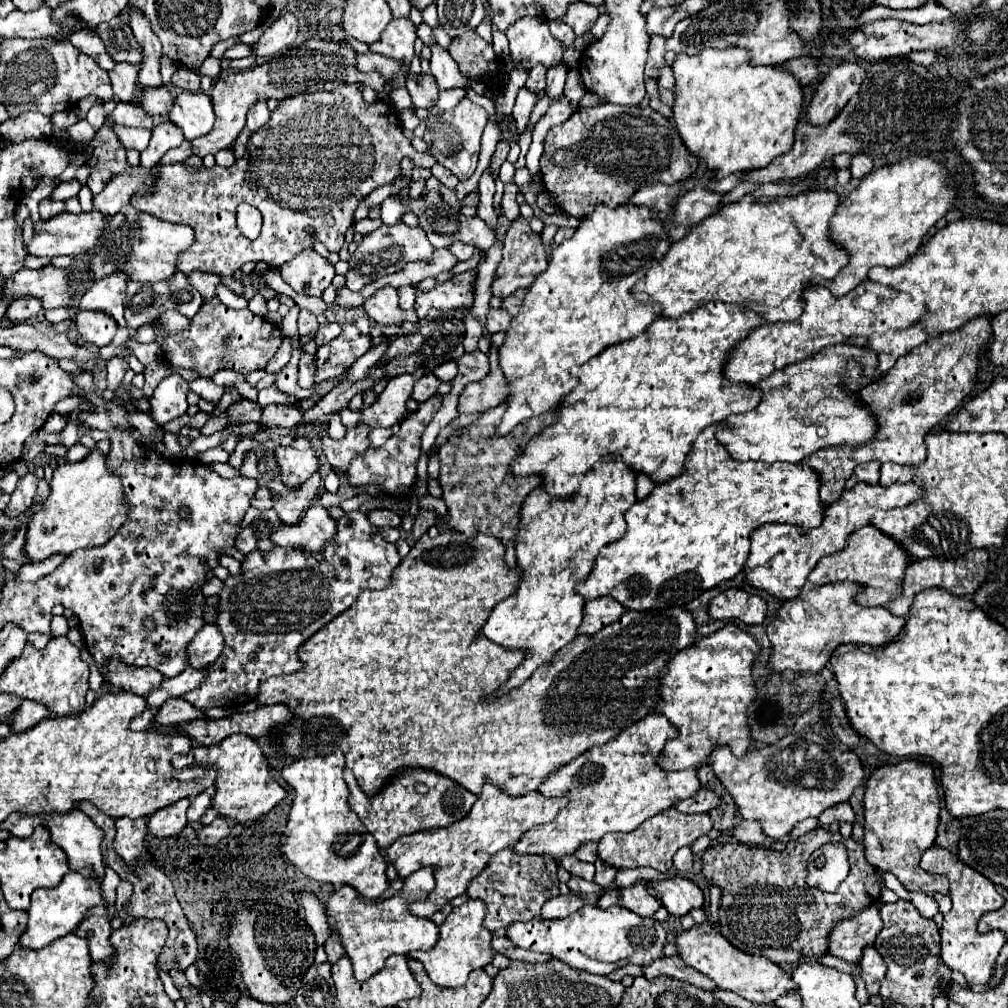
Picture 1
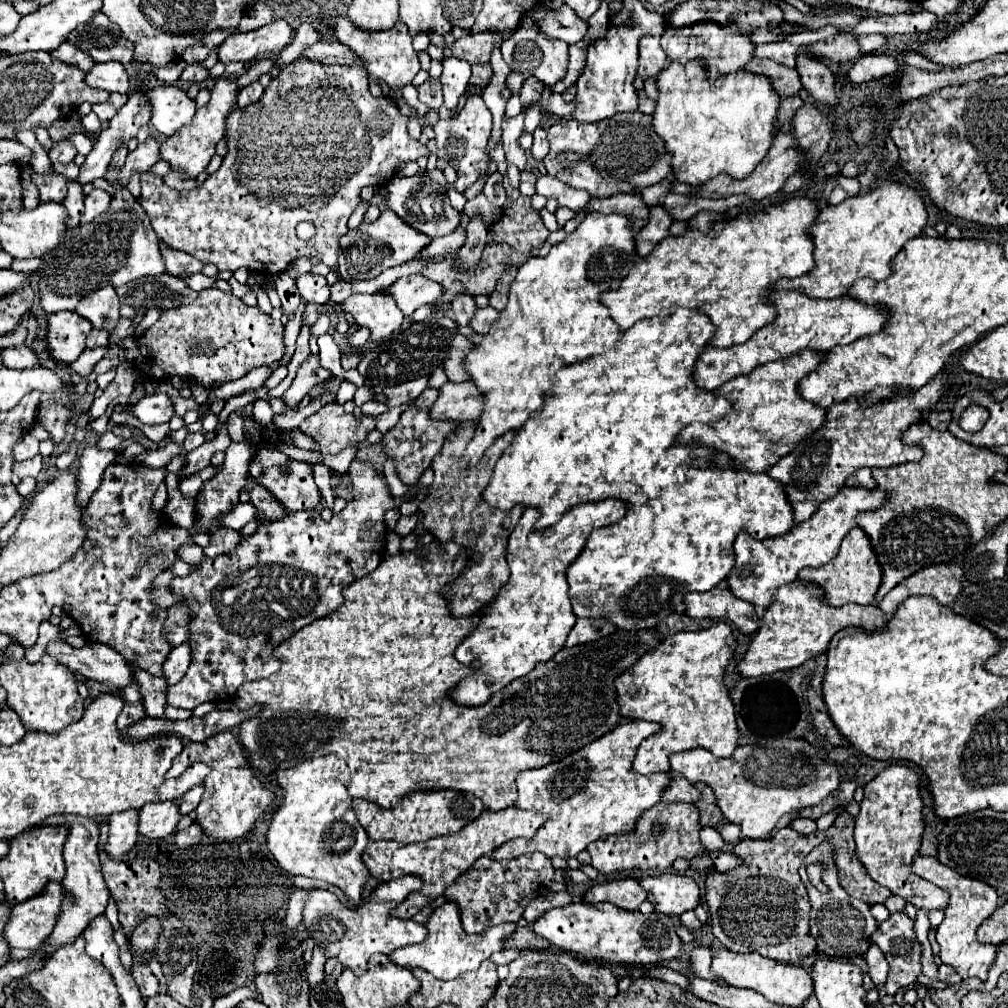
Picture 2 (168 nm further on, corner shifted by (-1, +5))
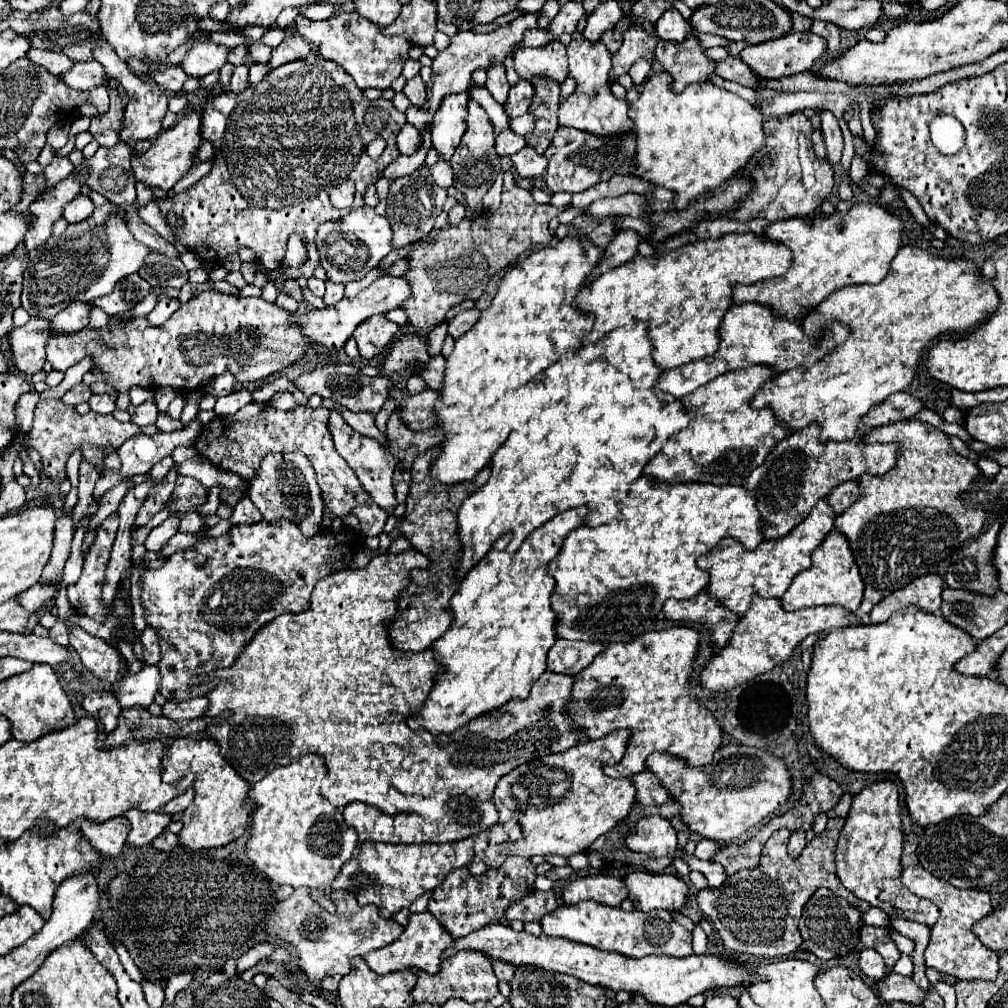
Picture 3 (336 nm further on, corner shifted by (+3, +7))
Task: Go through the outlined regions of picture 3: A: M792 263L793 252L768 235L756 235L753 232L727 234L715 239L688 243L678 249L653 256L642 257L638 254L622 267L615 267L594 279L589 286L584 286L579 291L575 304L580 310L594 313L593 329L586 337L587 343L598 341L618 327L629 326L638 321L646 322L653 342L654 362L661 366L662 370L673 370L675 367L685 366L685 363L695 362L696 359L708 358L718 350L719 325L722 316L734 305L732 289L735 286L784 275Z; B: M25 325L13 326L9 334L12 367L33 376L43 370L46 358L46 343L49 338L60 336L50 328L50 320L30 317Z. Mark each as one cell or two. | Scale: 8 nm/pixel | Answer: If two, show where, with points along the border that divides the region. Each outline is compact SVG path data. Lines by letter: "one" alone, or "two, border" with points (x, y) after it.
A: one
B: one

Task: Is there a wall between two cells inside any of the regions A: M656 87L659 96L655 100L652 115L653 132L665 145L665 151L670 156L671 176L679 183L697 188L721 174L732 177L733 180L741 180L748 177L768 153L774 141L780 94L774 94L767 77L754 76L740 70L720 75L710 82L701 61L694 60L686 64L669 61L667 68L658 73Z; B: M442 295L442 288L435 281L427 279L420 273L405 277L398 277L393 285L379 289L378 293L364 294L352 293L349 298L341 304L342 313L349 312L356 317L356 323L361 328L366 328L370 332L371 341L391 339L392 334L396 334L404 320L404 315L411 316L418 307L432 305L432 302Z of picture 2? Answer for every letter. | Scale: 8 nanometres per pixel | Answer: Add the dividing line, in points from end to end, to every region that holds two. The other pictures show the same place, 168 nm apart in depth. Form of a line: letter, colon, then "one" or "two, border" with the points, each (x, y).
A: one
B: two, border (379, 292), (384, 292), (388, 295), (404, 314)

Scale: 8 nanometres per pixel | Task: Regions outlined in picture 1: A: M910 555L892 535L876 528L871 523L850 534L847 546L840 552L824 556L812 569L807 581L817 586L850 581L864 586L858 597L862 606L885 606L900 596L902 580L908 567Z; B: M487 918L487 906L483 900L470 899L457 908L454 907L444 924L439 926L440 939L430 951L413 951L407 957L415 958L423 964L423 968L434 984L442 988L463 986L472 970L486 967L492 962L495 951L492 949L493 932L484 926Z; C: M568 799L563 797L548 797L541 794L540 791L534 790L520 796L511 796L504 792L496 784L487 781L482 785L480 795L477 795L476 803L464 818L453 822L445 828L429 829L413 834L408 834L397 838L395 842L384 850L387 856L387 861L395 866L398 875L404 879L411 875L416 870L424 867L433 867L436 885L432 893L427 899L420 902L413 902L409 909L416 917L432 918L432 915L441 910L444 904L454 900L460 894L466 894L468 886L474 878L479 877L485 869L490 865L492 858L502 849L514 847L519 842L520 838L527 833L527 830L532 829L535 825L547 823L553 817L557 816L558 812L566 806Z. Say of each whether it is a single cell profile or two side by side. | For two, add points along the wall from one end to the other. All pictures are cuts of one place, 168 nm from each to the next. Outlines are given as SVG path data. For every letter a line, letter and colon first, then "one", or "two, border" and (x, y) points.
A: one
B: one
C: one

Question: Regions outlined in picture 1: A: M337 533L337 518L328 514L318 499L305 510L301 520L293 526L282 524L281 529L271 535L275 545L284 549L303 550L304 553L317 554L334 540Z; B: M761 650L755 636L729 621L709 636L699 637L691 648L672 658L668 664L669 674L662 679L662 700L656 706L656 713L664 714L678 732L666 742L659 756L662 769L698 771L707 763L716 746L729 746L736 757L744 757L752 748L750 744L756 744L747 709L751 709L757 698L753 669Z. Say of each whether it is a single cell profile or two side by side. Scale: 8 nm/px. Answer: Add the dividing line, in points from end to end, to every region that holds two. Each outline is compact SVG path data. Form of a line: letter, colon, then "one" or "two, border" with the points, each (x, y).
A: one
B: one

